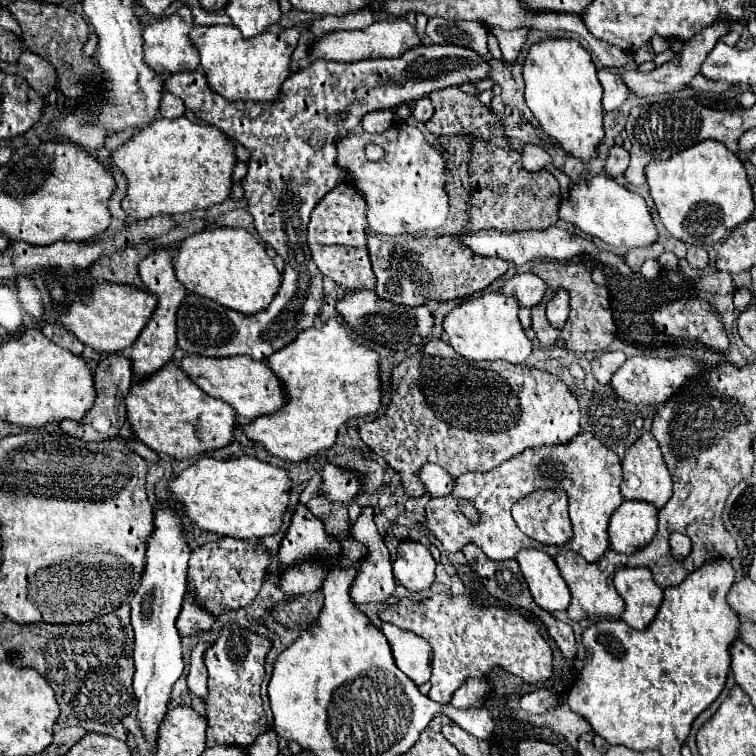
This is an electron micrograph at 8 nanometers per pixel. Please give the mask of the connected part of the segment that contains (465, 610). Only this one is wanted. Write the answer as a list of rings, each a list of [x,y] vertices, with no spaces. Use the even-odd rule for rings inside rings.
[[[438,592],[424,600],[416,600],[412,596],[398,598],[392,606],[380,610],[378,618],[382,622],[396,624],[398,628],[414,630],[430,642],[434,658],[430,678],[432,688],[428,696],[440,704],[450,704],[452,694],[470,676],[484,680],[496,666],[510,674],[518,674],[530,684],[548,680],[554,674],[552,649],[540,636],[536,624],[518,612],[480,606],[466,594],[450,596],[446,592]]]

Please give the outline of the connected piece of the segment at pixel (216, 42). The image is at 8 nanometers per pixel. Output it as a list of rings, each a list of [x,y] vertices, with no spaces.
[[[194,26],[190,38],[200,52],[202,68],[212,90],[226,100],[274,100],[282,82],[290,76],[290,58],[298,44],[300,30],[288,28],[282,34],[262,32],[254,38],[242,38],[234,26]]]

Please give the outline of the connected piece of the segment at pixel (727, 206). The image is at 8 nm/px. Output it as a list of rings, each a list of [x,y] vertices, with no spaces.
[[[704,140],[670,160],[654,160],[646,166],[650,194],[664,228],[690,246],[712,246],[724,240],[754,212],[752,186],[742,160],[724,142]]]

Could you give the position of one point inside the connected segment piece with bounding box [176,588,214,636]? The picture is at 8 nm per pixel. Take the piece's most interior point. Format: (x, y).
(193, 617)

